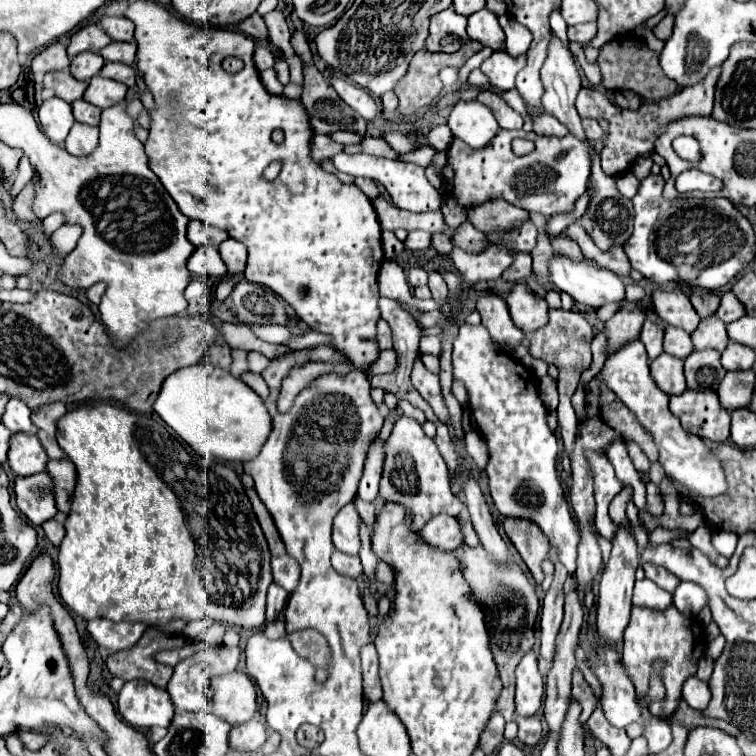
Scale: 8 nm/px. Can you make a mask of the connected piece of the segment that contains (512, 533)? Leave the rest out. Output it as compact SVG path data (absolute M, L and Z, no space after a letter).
M505 520L503 522L505 534L521 554L523 562L531 570L537 584L543 582L543 570L541 562L549 554L549 542L545 536L541 536L541 530L535 524L529 524L527 520Z

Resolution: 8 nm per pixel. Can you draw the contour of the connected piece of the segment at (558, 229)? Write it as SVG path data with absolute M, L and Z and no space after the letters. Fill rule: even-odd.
M585 192L577 202L575 202L575 208L571 212L561 212L561 214L555 214L551 218L547 218L547 224L543 228L543 234L547 238L555 238L559 236L561 232L565 232L573 222L579 222L583 218L583 214L587 212L587 206L589 206L589 192Z

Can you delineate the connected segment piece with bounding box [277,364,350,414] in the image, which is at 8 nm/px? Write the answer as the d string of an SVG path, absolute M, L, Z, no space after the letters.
M305 364L299 370L291 370L289 376L283 380L283 388L281 388L281 394L279 394L279 400L277 400L279 412L287 414L293 408L293 400L297 398L297 394L303 392L317 376L332 372L344 375L349 371L350 367L344 367L344 364Z

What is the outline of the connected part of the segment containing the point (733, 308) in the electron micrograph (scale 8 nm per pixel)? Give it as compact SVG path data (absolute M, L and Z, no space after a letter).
M725 292L723 296L721 296L721 304L719 304L719 308L717 308L717 312L715 312L725 324L731 324L731 322L735 322L735 320L739 320L741 316L745 316L745 308L743 308L743 304L739 304L739 300L733 296L733 292Z

